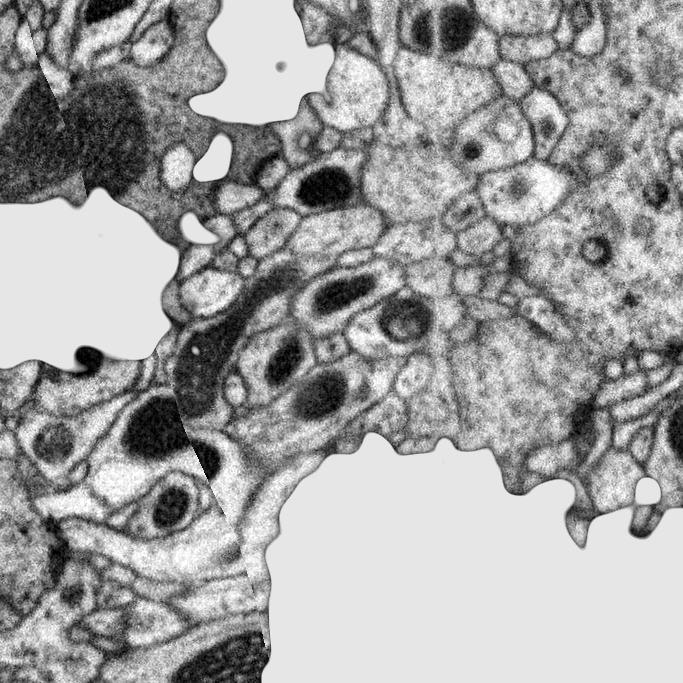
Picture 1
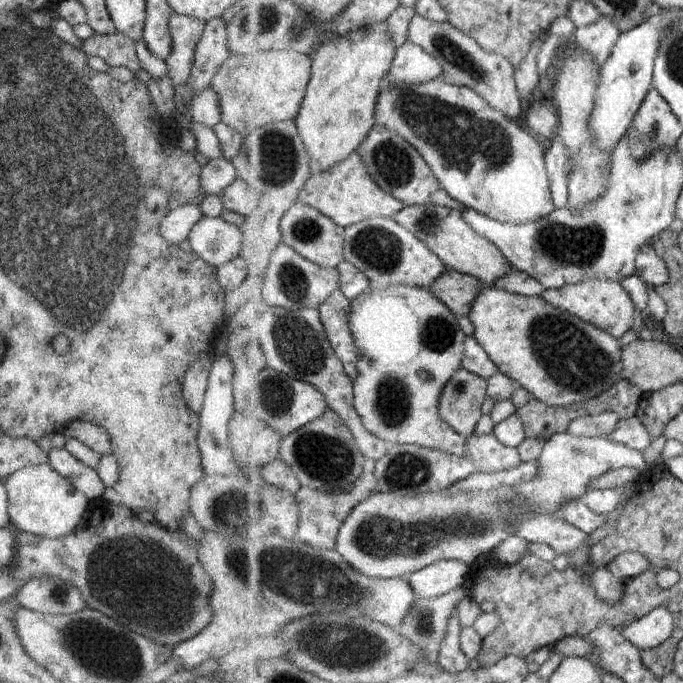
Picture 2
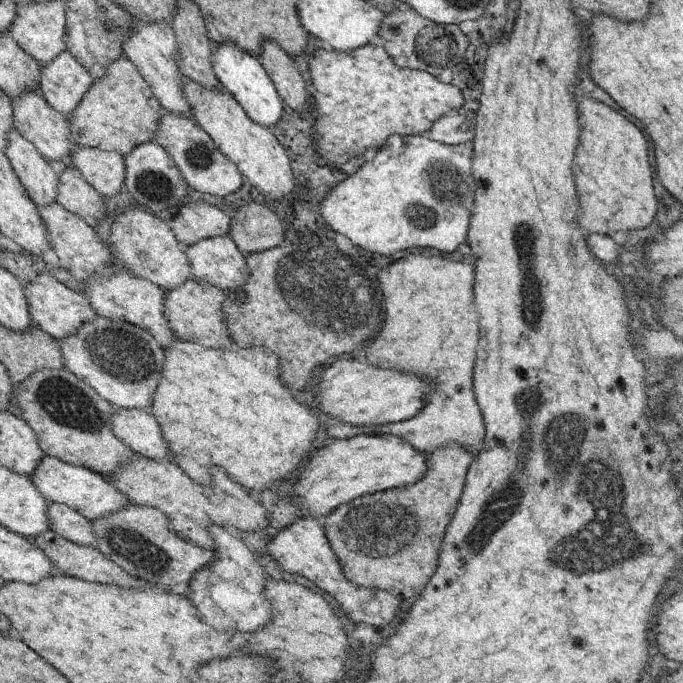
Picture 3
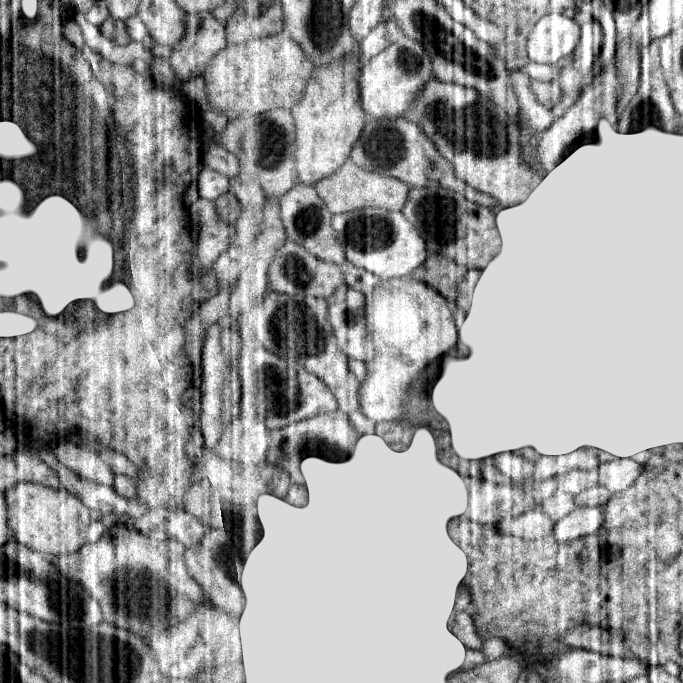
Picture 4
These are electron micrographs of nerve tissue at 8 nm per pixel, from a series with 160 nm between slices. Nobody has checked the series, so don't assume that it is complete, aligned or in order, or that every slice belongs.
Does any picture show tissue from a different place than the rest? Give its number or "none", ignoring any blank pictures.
3

